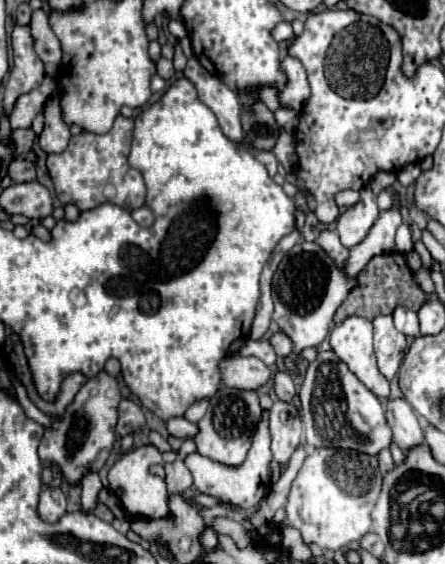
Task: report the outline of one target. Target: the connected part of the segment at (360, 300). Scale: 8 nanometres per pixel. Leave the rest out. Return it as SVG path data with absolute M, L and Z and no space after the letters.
M401 253L379 255L379 257L373 257L371 263L357 275L357 287L347 295L347 301L343 301L343 305L337 309L335 323L339 325L345 317L351 317L351 315L373 319L379 313L391 313L397 305L419 311L427 301L429 301L427 293L415 283L413 273L407 267L407 261Z

